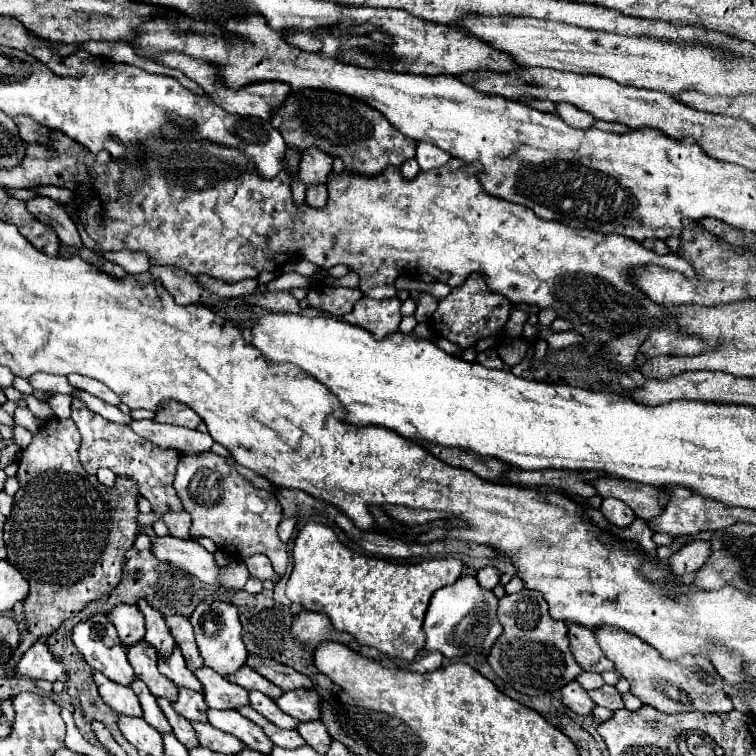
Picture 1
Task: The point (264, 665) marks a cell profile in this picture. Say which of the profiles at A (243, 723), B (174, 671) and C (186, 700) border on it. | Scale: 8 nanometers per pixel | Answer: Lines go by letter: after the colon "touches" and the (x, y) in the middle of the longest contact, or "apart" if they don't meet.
A: apart
B: apart
C: apart

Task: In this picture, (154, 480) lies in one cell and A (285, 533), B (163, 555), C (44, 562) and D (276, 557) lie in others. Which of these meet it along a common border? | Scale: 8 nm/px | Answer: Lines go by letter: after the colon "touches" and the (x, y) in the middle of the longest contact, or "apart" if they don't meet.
A: apart
B: apart
C: touches (79, 448)
D: touches (173, 484)

